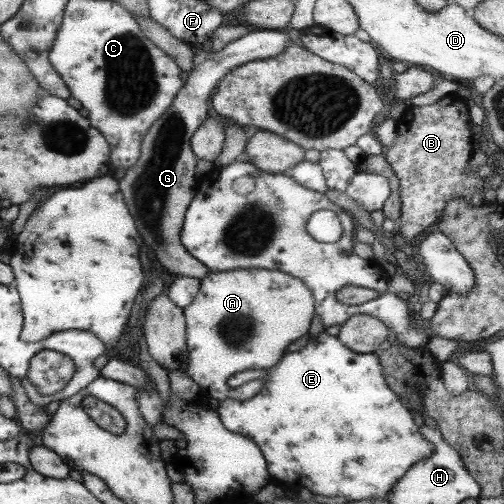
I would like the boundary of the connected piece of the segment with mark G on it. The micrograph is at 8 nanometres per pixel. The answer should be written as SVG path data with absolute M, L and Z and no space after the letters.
M255 30L228 42L219 52L205 52L200 48L193 51L192 67L184 76L183 86L175 95L171 107L153 122L140 146L140 155L136 163L126 170L123 179L118 180L128 213L133 218L136 231L147 250L153 252L165 272L175 276L190 276L201 280L208 270L191 256L180 243L180 232L187 205L194 197L196 181L194 176L197 157L190 147L191 135L208 116L210 97L217 83L236 66L254 60L273 58L286 49L288 42L297 34L285 34L281 31Z

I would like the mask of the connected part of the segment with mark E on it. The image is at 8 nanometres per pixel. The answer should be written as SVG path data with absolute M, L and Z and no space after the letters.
M324 331L315 336L309 334L307 344L297 352L291 352L284 354L283 358L273 367L267 369L267 371L257 370L245 370L243 372L237 372L229 378L225 384L226 388L232 389L242 386L244 383L249 383L249 380L253 382L253 378L261 378L262 389L255 393L255 396L247 400L231 400L226 398L219 401L216 413L218 414L221 424L229 432L237 432L241 436L246 436L251 440L259 451L263 455L266 462L266 469L270 476L270 481L274 484L277 482L283 482L280 485L282 488L295 488L293 492L297 492L300 488L308 488L311 493L321 494L321 496L344 496L352 500L363 500L364 498L383 498L385 499L389 492L391 485L395 484L396 480L399 480L403 473L418 460L425 460L428 456L431 456L435 448L423 440L423 435L420 433L420 429L415 425L413 417L409 413L404 403L385 383L383 379L383 369L379 366L377 357L374 353L369 354L357 354L350 349L343 347L343 344L339 342L336 337L328 336Z

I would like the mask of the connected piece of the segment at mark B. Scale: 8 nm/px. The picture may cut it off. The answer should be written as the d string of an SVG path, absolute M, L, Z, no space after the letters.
M461 94L442 96L431 105L416 106L407 109L396 121L395 140L386 146L385 158L391 166L393 174L398 178L400 186L400 215L396 228L407 243L411 238L419 236L427 226L435 224L450 198L469 198L474 192L485 188L486 180L477 175L465 173L472 153L470 118L465 102L459 102Z

